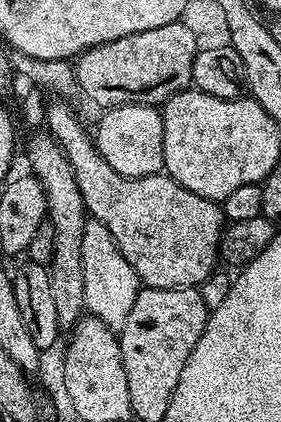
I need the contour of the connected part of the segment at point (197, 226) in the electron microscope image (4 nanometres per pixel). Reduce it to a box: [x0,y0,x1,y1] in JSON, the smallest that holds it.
[45,98,224,288]

